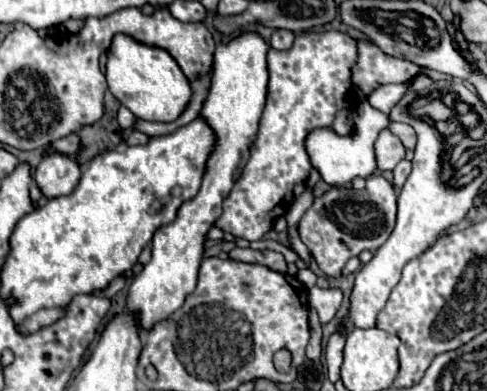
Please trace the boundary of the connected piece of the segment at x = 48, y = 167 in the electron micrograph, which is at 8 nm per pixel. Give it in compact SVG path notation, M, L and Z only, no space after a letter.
M51 153L43 157L35 171L35 183L47 199L63 197L73 193L77 181L81 179L81 169L73 157Z

